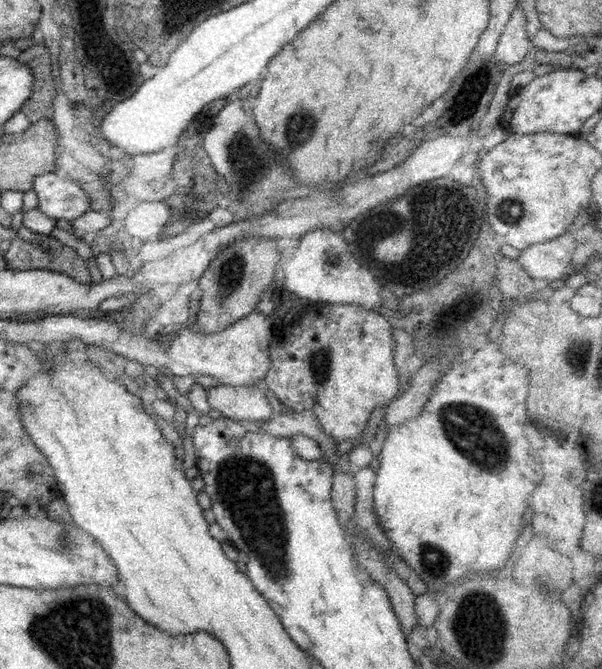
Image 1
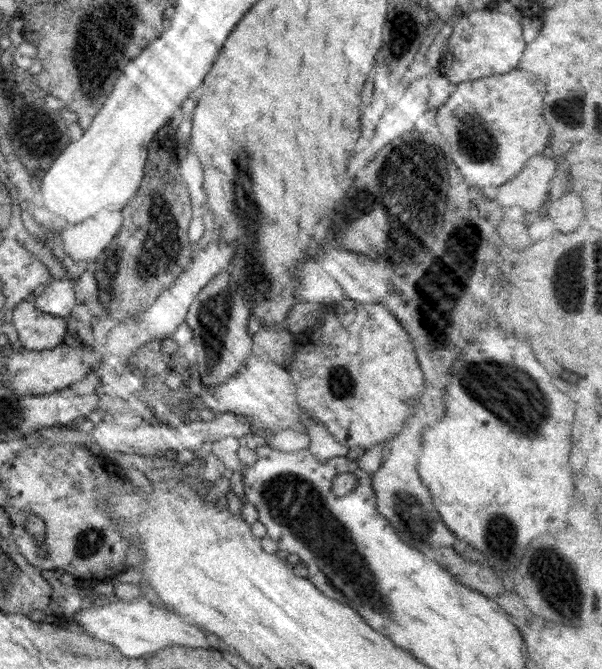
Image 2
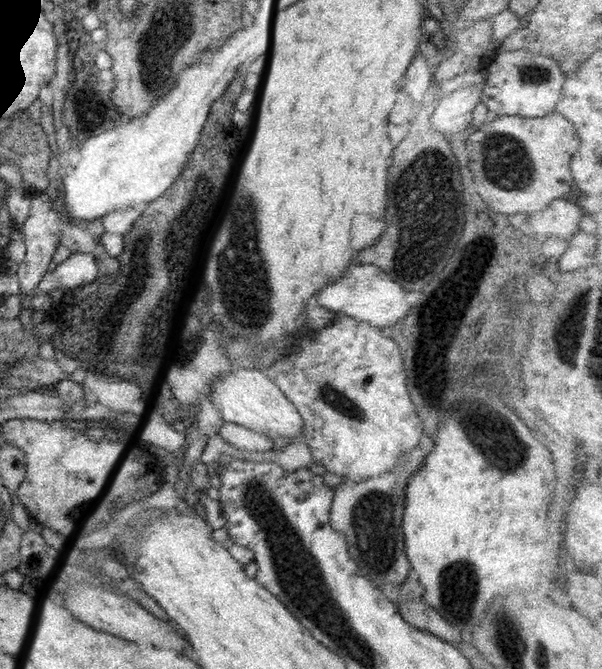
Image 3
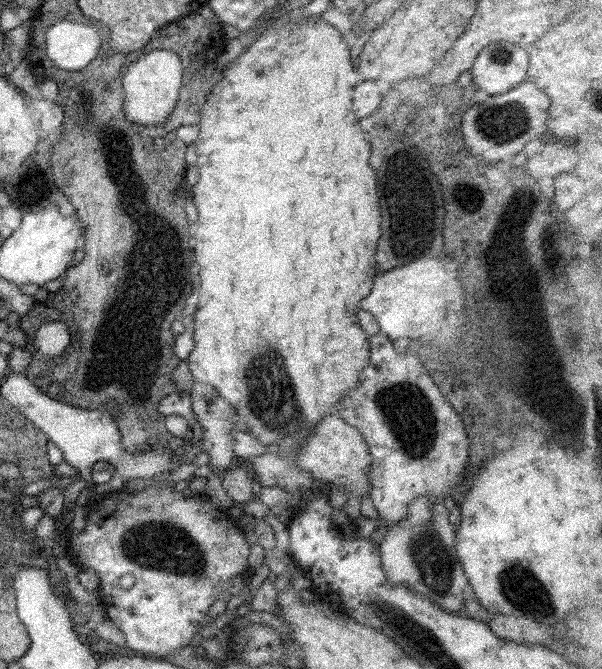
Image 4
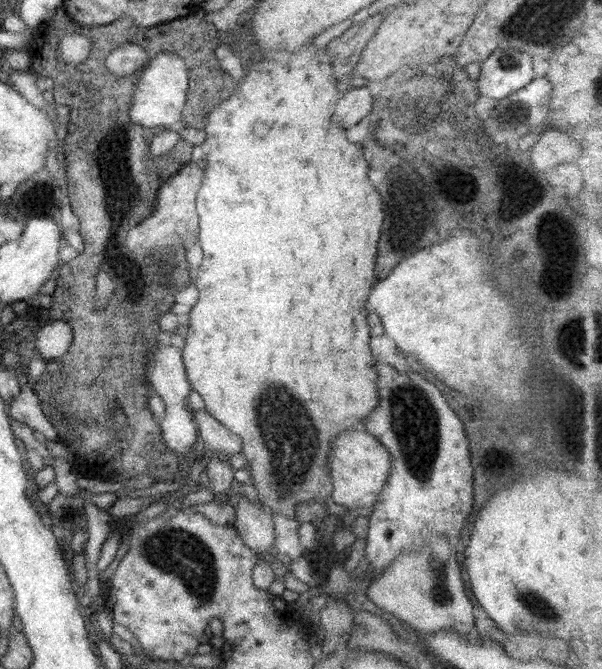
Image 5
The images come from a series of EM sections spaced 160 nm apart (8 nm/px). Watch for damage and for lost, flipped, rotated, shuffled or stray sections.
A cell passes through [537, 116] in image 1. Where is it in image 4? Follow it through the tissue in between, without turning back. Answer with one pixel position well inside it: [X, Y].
[500, 67]

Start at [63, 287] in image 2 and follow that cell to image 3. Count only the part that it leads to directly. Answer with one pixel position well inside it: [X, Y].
[80, 269]

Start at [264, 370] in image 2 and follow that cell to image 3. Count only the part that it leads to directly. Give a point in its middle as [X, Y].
[252, 401]

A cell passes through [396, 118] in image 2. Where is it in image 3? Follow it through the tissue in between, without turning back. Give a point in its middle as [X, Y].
[452, 115]

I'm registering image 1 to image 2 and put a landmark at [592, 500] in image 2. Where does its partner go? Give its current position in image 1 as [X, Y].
[536, 573]

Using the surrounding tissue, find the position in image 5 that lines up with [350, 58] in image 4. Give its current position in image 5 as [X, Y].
[350, 58]

